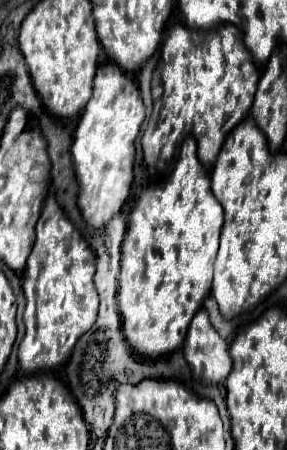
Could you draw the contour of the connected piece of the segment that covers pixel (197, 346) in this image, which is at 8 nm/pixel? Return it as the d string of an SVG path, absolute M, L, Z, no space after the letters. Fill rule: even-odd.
M201 308L185 338L185 358L193 368L193 376L201 382L221 384L231 372L231 356L227 342L209 322L209 314Z

